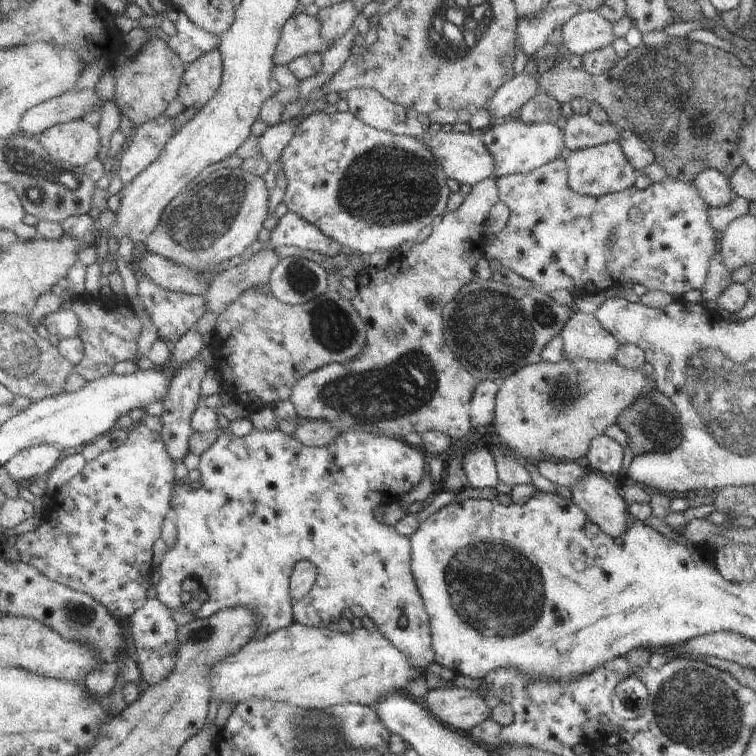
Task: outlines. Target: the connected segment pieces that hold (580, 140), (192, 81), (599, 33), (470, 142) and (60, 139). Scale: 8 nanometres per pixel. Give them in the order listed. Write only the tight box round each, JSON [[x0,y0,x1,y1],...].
[[563,113,622,152],[179,49,224,108],[560,11,613,56],[419,128,497,187],[39,119,101,168]]

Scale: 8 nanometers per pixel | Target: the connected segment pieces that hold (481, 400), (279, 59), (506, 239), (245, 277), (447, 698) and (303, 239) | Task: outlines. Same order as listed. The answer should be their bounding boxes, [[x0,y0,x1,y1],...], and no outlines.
[[471,380,499,430],[275,11,329,65],[485,155,715,298],[203,248,282,315],[421,687,492,734],[271,211,341,258]]

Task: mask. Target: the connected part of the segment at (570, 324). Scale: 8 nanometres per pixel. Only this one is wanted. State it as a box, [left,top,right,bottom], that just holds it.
[561,311,618,362]

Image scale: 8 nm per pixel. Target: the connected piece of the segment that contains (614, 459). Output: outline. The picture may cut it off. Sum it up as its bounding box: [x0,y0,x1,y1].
[585,435,622,480]

